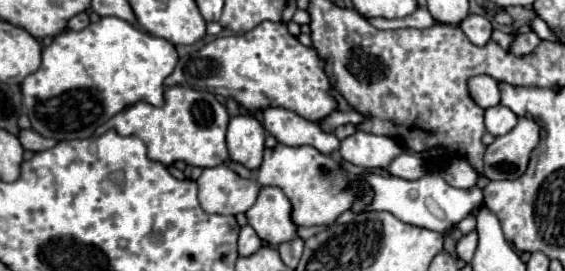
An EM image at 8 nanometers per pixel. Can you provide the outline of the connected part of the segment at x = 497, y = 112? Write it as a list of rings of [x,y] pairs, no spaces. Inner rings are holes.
[[[497,105],[497,107],[489,107],[485,111],[485,127],[491,135],[499,137],[499,135],[505,135],[507,131],[511,131],[517,123],[517,115],[507,109],[505,105]]]

